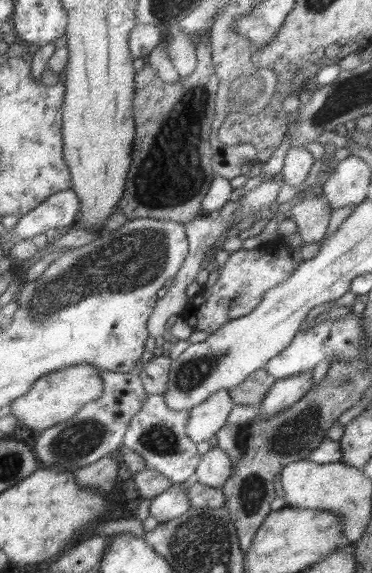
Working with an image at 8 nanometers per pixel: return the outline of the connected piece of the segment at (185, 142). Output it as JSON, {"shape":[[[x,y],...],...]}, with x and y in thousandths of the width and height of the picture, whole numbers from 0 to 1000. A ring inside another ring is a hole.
{"shape":[[[559,56],[524,63],[524,119],[468,143],[438,143],[390,110],[360,127],[355,199],[360,248],[352,286],[323,339],[315,366],[339,384],[411,380],[489,393],[540,375],[540,351],[578,307],[562,234],[578,202],[586,133],[567,108]],[[470,300],[470,304],[454,304]]]}

